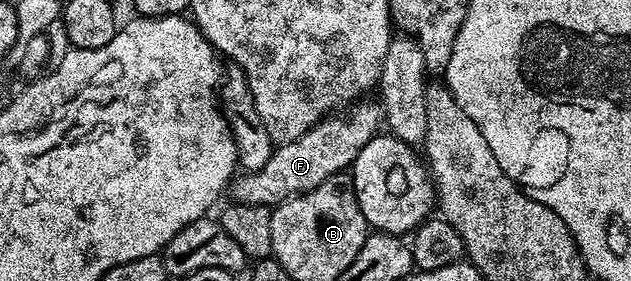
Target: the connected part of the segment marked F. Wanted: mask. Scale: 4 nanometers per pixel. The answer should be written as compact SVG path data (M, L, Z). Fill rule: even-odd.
M355 102L345 113L334 113L320 120L319 123L315 123L314 126L308 129L308 133L296 137L296 141L288 141L275 146L272 157L268 157L268 161L262 169L235 174L228 184L228 195L229 193L231 195L229 198L235 203L264 205L273 209L278 204L285 203L288 199L294 199L297 195L303 195L312 189L329 184L333 180L330 178L333 175L340 174L345 167L346 170L353 168L360 149L364 149L364 145L368 145L368 141L372 141L374 136L379 134L380 128L384 123L381 106L377 102L366 102Z

